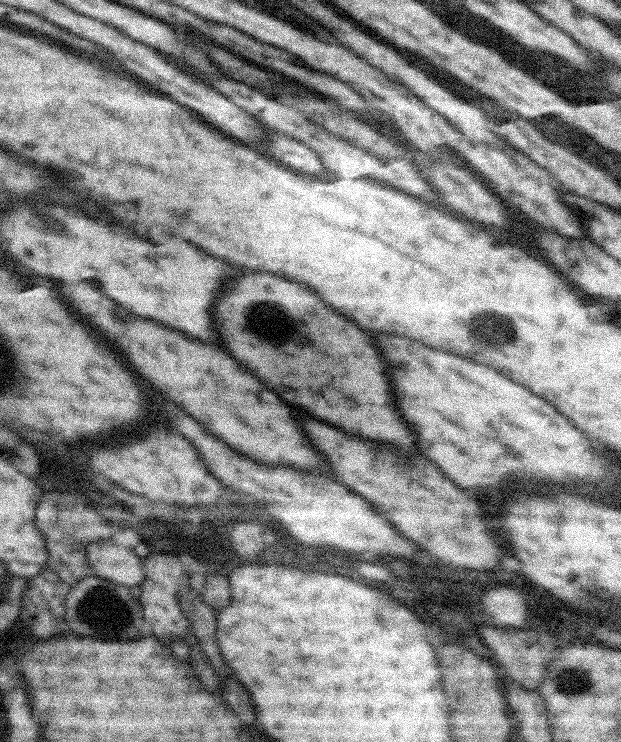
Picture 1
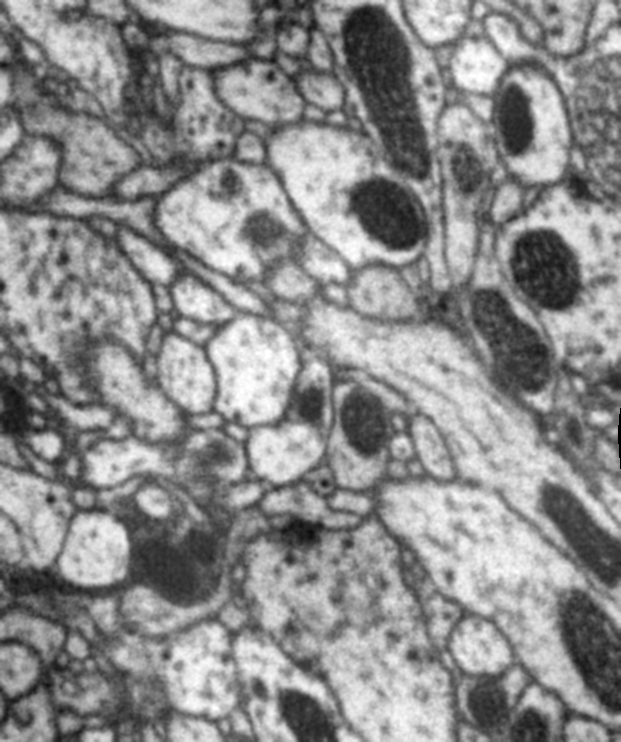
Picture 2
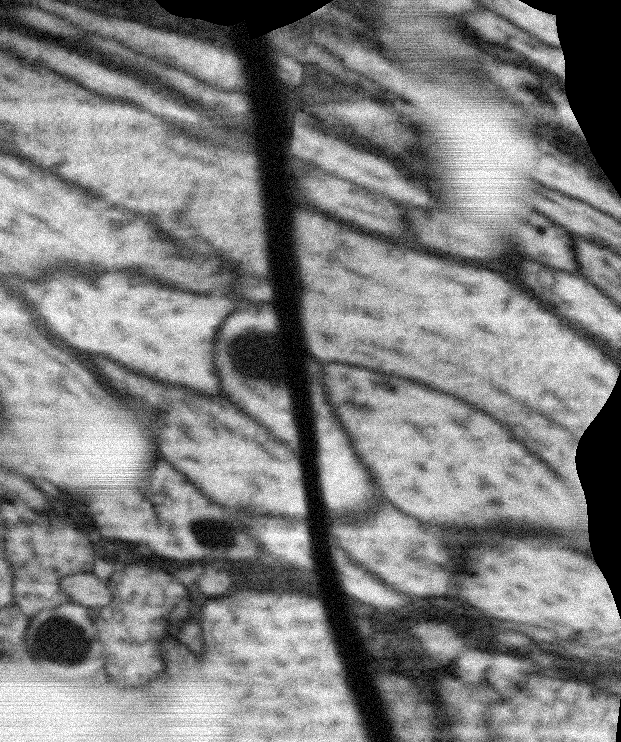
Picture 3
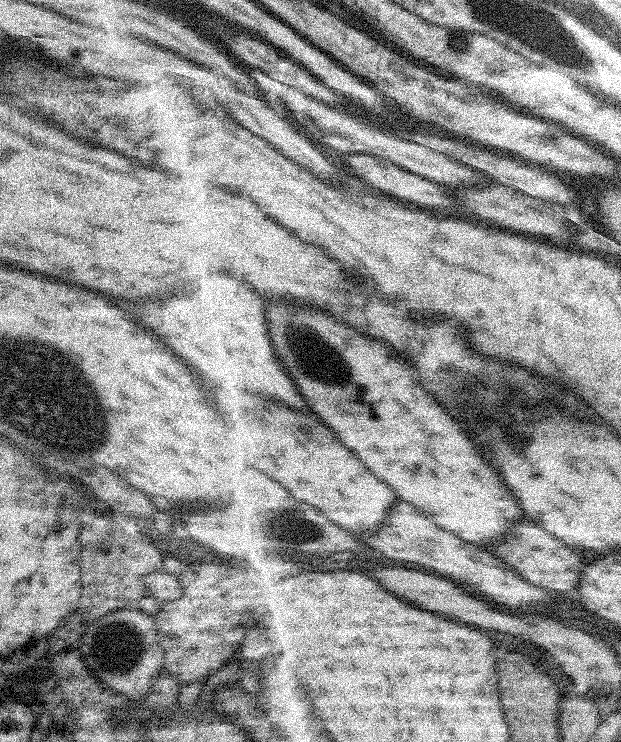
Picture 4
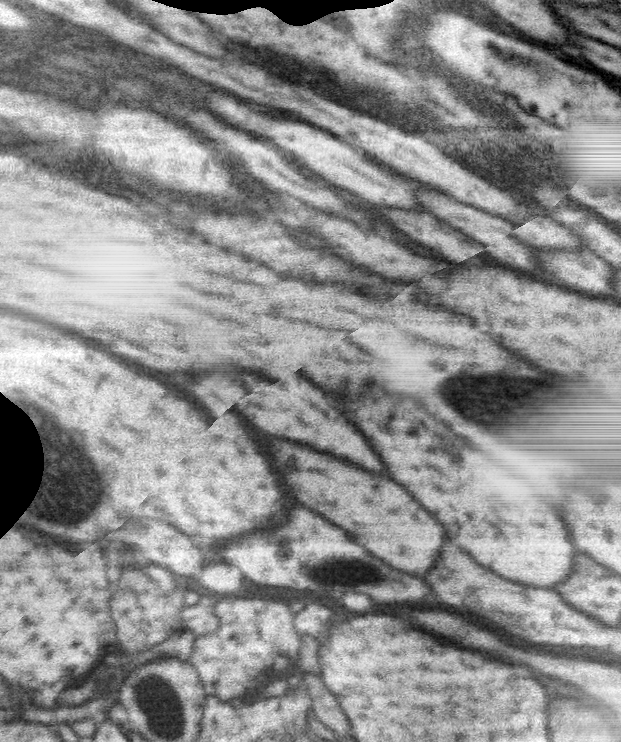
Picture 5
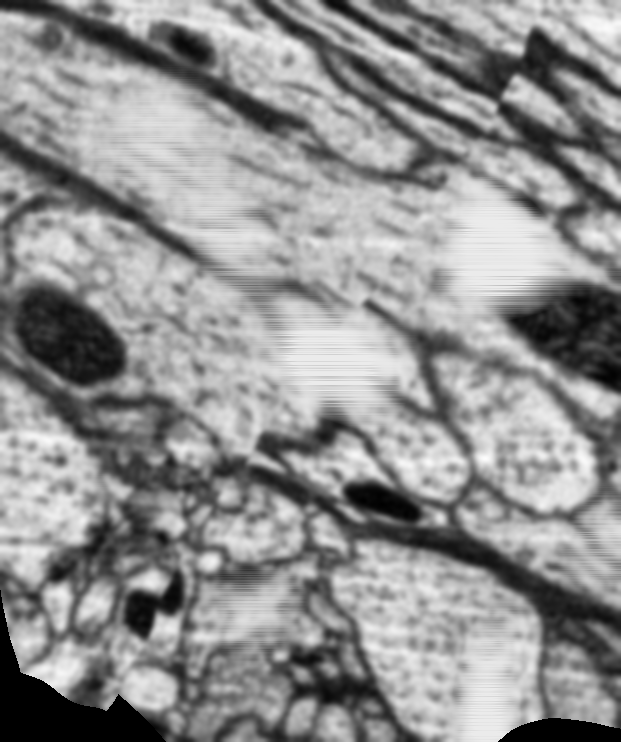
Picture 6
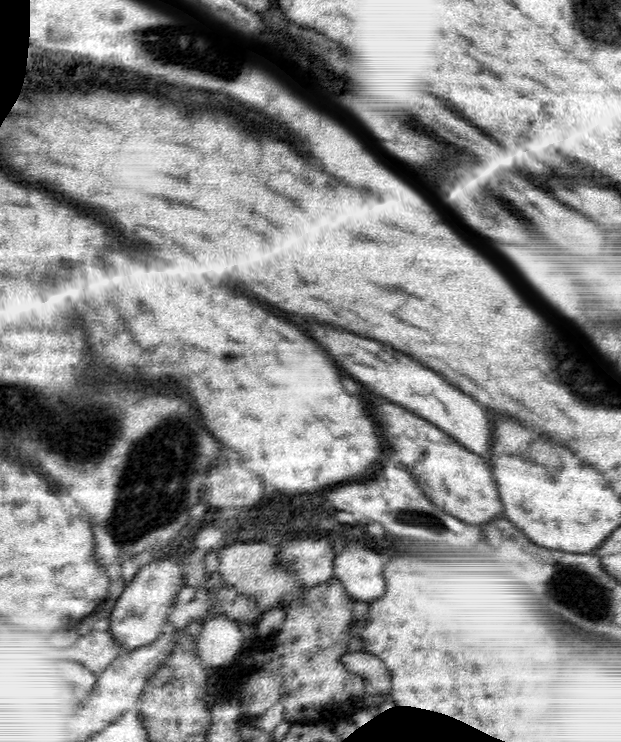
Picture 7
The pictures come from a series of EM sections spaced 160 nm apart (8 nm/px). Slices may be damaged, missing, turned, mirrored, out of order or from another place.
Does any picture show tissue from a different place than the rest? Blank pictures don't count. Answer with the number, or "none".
2

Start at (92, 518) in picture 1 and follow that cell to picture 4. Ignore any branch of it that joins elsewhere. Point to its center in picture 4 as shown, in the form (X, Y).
(113, 569)

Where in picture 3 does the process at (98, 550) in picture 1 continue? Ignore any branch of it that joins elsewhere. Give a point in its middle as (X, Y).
(86, 589)

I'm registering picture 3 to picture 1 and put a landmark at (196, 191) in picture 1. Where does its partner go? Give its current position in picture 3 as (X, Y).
(198, 199)

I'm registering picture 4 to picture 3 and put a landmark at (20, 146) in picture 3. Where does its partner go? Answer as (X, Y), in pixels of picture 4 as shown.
(80, 137)

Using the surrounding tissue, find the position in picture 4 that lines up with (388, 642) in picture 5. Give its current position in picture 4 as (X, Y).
(360, 603)

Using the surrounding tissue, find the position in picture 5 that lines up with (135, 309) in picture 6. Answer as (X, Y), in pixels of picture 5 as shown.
(104, 441)

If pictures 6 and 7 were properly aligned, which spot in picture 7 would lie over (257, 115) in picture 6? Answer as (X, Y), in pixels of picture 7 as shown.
(270, 122)

